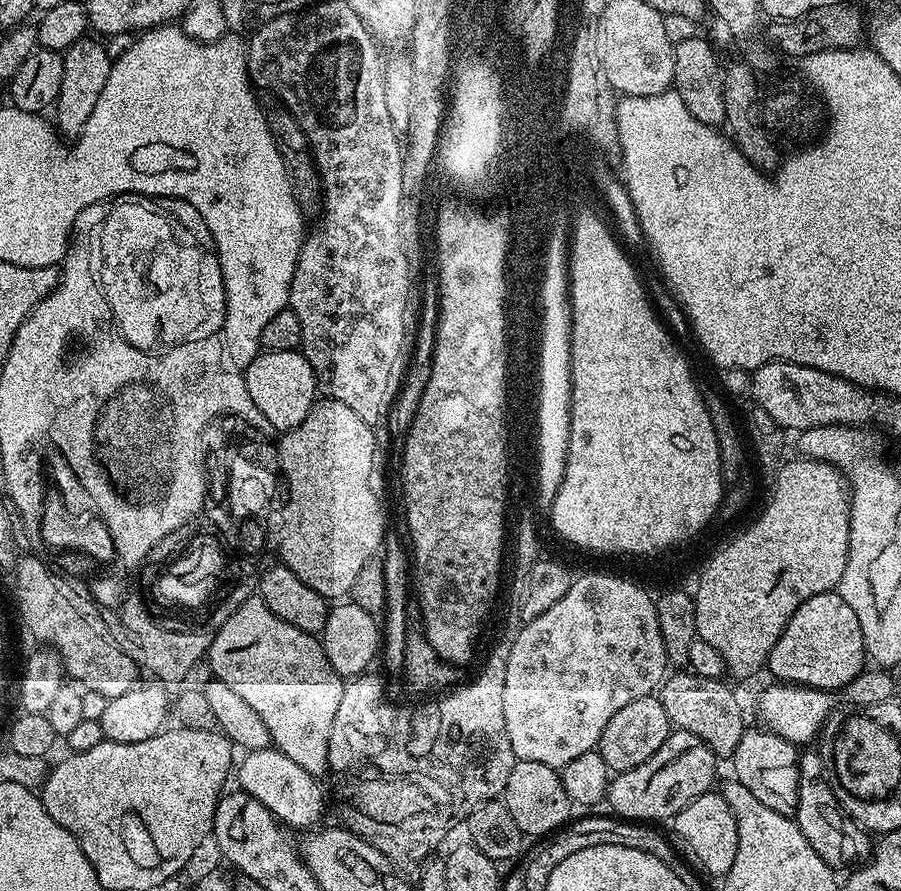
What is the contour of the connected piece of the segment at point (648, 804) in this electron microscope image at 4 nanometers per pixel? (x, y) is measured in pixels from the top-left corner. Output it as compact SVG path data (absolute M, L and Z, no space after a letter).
M669 731L666 742L662 742L662 746L658 746L658 750L654 750L654 754L650 758L646 758L646 762L642 762L642 766L634 766L625 772L617 772L609 779L606 804L613 808L609 809L617 817L626 820L671 821L683 808L690 806L690 802L694 802L694 798L698 798L715 785L712 783L716 780L716 764L718 764L718 758L712 753L710 746L706 746L706 742L702 742L702 738L694 738L694 734L689 732Z

